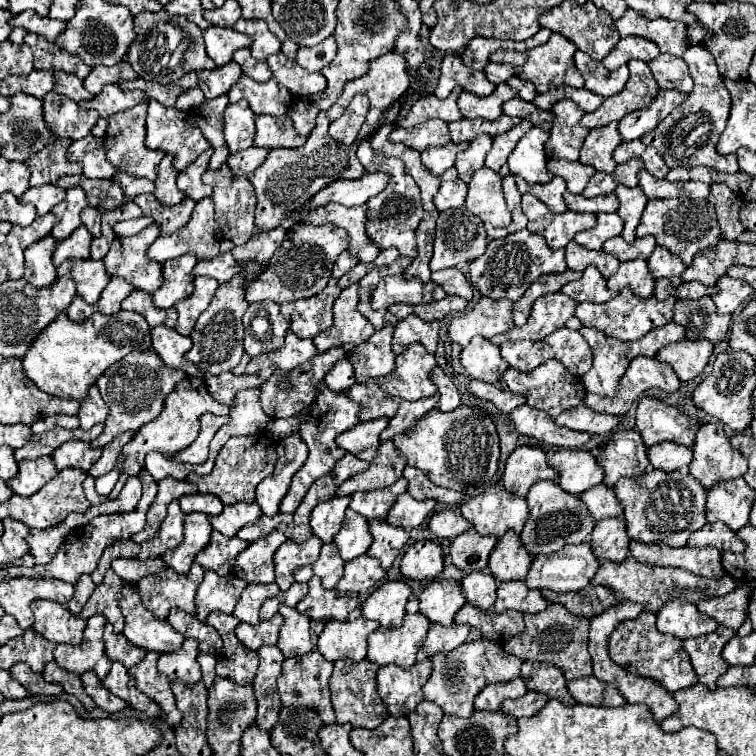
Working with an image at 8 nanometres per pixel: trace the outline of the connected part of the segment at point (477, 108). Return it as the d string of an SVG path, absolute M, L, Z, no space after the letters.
M501 84L495 88L495 92L491 96L479 98L471 92L461 92L459 96L459 110L463 114L463 118L483 118L483 120L497 120L503 112L501 112L501 104L515 98L517 94L513 92L513 88L509 88L507 84Z

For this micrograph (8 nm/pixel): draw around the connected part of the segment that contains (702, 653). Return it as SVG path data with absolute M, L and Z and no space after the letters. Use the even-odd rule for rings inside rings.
M749 618L743 622L743 626L736 632L733 630L726 632L729 628L719 626L713 634L699 636L699 638L689 638L683 640L683 648L687 650L691 664L699 676L699 684L705 684L709 690L717 688L717 678L727 672L727 664L721 658L723 646L731 639L731 636L747 636L753 628Z

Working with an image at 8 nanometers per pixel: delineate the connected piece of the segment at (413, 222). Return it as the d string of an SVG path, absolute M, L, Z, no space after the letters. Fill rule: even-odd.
M369 138L361 140L357 144L357 158L361 160L361 164L365 166L365 172L385 172L391 176L391 180L387 182L385 190L377 196L373 196L367 206L367 236L377 244L379 250L385 248L397 248L401 252L401 256L407 258L415 258L417 256L417 242L415 242L415 230L423 218L423 206L421 206L421 196L419 196L419 188L415 184L415 180L405 172L405 164L401 164L401 160L397 158L389 158L383 152L377 152L371 148Z

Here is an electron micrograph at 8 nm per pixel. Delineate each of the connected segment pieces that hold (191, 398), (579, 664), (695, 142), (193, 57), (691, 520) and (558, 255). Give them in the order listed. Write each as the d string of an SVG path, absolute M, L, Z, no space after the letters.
M185 378L185 380L181 380L175 386L175 390L165 398L163 412L155 420L143 424L133 434L131 442L125 444L125 448L123 448L123 454L125 454L123 470L129 476L139 474L144 468L145 456L149 452L161 452L163 456L173 458L177 452L181 452L183 448L187 448L197 438L197 432L199 432L199 416L205 414L205 412L211 412L215 416L227 416L229 414L229 408L223 406L223 404L217 404L211 398L211 394L207 392L207 386L203 384L203 380L197 380L197 378Z
M549 604L541 614L525 614L525 632L507 640L503 650L521 660L539 660L561 668L567 682L583 676L591 676L591 656L587 652L589 620L583 616L573 616L561 604Z
M689 46L683 54L683 60L687 62L691 78L695 82L693 92L665 120L661 120L661 124L653 132L645 134L641 138L641 142L647 146L653 146L661 154L661 158L665 160L665 164L669 168L709 166L709 168L721 170L721 172L733 174L739 170L735 156L721 156L715 150L717 140L719 140L721 132L725 130L729 108L731 108L731 96L729 96L729 92L723 84L723 78L717 70L715 58L703 46Z
M141 12L135 18L135 32L137 38L129 46L127 62L133 66L139 78L151 80L157 84L171 84L185 76L189 70L213 70L215 64L205 52L203 32L185 16L169 16L169 20L161 22L155 20L153 12Z
M649 470L641 480L619 480L615 486L615 496L623 504L627 534L631 540L645 544L667 544L671 548L681 548L687 538L705 526L705 498L707 492L685 472L653 472Z
M521 230L521 232L509 234L507 238L491 240L487 244L485 254L469 264L467 276L481 296L489 296L493 300L507 298L517 302L539 276L551 274L551 272L565 272L565 270L567 270L565 250L551 250L545 238L531 234L529 230Z

